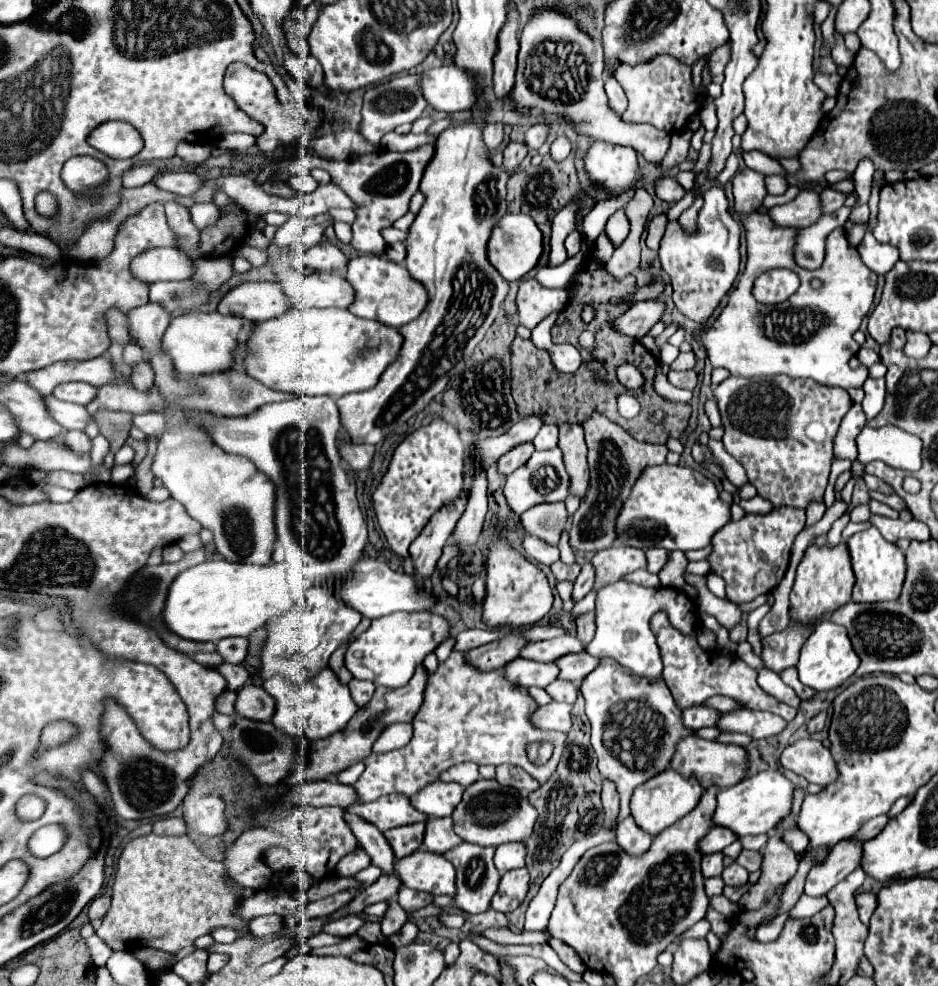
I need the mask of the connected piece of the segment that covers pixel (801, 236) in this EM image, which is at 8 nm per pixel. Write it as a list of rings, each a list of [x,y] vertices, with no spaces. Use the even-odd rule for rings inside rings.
[[[842,206],[840,210],[822,216],[816,224],[802,228],[798,232],[798,244],[796,244],[796,263],[804,268],[816,269],[822,265],[822,258],[824,258],[824,240],[826,236],[840,226],[846,224],[848,216],[850,216],[850,208]]]

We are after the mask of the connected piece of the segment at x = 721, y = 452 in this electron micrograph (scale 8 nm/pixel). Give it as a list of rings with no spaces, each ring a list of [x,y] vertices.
[[[710,440],[710,442],[708,442],[708,448],[710,448],[712,456],[718,460],[718,464],[724,468],[726,478],[728,478],[734,486],[742,486],[742,484],[748,482],[744,468],[740,466],[740,462],[736,462],[736,460],[724,450],[722,442],[718,442],[718,440]]]

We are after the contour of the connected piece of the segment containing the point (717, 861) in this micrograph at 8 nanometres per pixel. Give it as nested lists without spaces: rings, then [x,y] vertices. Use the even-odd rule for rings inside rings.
[[[722,852],[718,854],[708,854],[702,858],[702,876],[704,878],[714,878],[714,876],[720,876],[724,870],[722,866]]]

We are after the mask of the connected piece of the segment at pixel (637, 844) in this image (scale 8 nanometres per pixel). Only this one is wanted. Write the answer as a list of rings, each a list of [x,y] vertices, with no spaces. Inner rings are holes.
[[[630,816],[622,820],[616,828],[616,844],[624,848],[624,852],[628,852],[630,856],[642,856],[644,852],[648,852],[648,848],[652,846],[652,840],[654,840],[652,836],[646,836],[646,832],[636,828]]]

